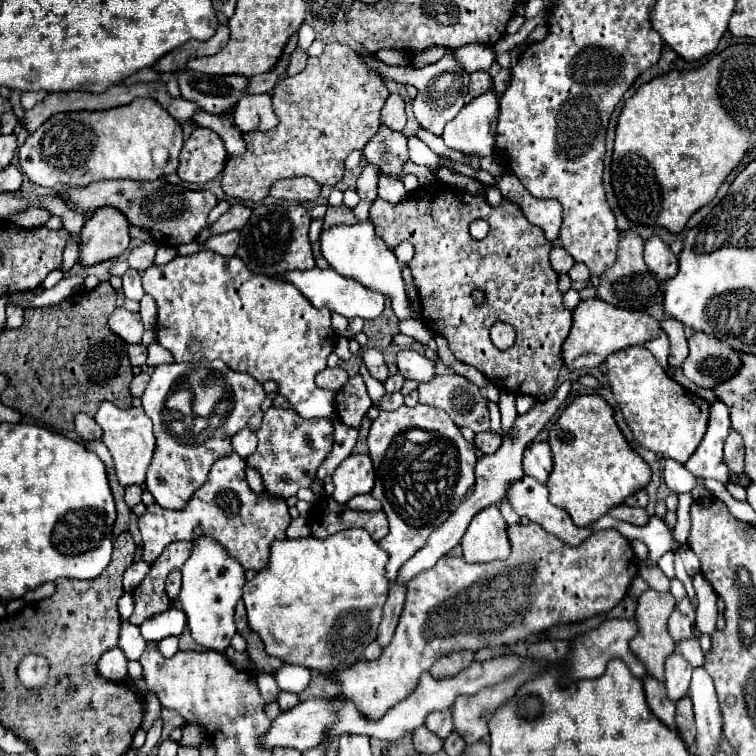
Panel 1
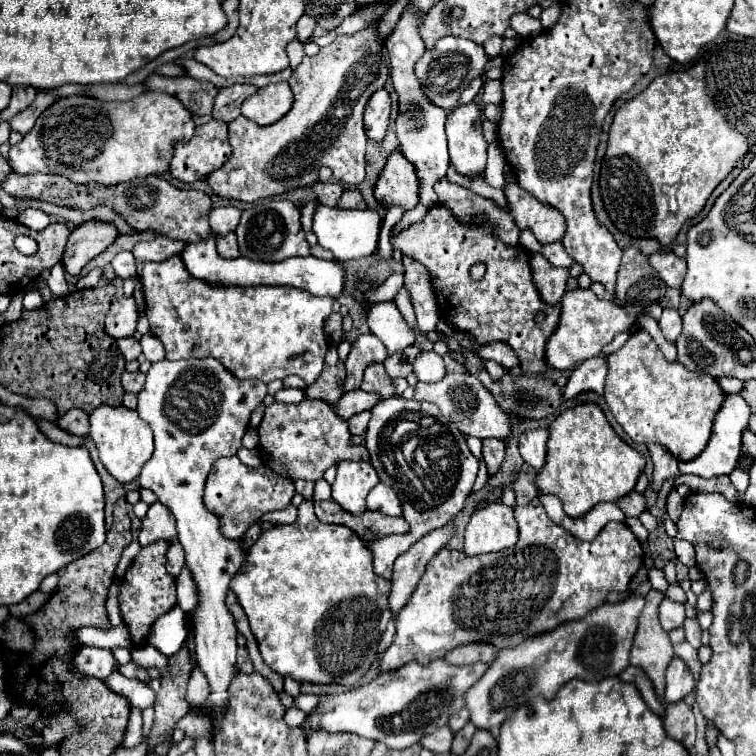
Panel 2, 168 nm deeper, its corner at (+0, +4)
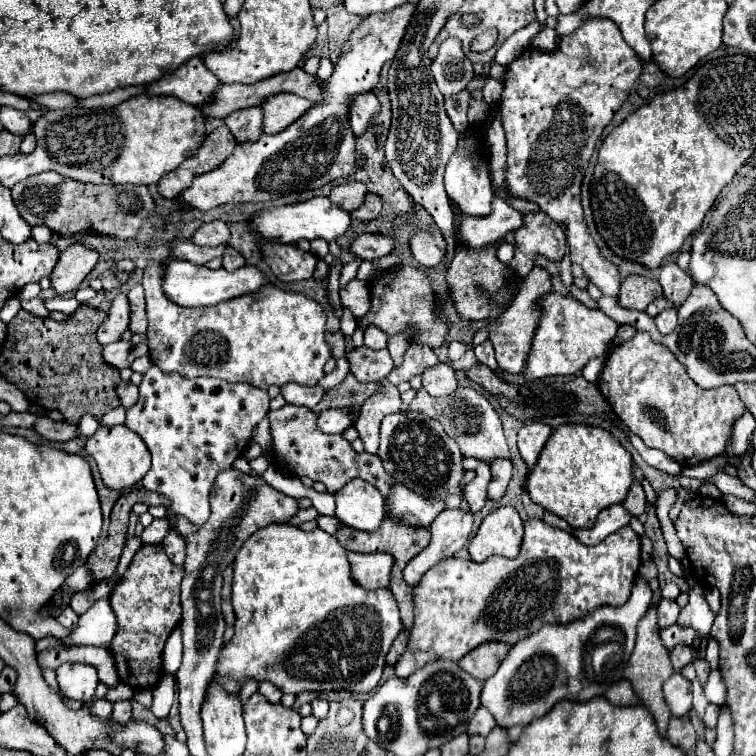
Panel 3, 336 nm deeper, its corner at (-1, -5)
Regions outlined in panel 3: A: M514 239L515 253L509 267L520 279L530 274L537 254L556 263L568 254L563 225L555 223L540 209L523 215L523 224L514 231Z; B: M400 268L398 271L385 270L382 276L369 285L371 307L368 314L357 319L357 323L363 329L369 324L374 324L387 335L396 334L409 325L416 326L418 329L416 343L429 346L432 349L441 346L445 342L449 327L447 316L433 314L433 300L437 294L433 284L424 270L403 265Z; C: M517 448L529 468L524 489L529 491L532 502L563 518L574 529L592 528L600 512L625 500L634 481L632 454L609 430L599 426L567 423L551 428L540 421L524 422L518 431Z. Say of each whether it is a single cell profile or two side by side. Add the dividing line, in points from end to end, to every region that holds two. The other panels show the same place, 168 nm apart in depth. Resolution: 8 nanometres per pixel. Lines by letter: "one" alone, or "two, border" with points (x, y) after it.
A: one
B: one
C: two, border (553, 428), (541, 449), (537, 462), (529, 469)

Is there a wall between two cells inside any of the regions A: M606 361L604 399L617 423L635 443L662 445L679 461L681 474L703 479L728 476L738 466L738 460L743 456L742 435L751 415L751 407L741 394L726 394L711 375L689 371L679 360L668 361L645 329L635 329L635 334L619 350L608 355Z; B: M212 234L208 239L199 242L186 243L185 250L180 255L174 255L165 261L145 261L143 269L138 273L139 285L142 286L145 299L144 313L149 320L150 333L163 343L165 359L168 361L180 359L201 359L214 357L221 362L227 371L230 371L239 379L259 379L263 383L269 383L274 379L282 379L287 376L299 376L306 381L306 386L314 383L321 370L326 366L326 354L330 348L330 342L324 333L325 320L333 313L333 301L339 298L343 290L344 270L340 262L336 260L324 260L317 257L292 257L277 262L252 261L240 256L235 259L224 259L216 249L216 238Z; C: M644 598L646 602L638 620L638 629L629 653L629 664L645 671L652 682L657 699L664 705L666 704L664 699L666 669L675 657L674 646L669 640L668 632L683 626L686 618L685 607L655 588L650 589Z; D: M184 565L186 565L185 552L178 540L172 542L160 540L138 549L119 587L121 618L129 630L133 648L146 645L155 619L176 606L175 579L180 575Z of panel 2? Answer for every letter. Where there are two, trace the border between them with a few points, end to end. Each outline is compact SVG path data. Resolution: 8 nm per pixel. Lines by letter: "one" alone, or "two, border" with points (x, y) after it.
A: two, border (726, 394), (714, 416), (711, 434), (706, 445), (693, 458), (679, 462)
B: two, border (180, 255), (185, 270), (191, 276), (213, 286), (287, 285), (334, 298)
C: two, border (666, 596), (658, 604), (657, 614), (660, 625), (667, 632)
D: two, border (170, 542), (165, 554), (165, 568), (175, 578)

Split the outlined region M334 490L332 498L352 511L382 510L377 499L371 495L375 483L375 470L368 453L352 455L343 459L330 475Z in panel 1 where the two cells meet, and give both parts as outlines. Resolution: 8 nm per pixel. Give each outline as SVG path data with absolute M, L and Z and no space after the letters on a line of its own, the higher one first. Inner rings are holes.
M350 454L337 466L330 478L334 486L332 498L339 504L344 504L357 495L371 494L375 470L370 455Z
M371 494L357 495L344 503L344 507L348 507L352 511L375 511L382 510L377 499L374 499Z

